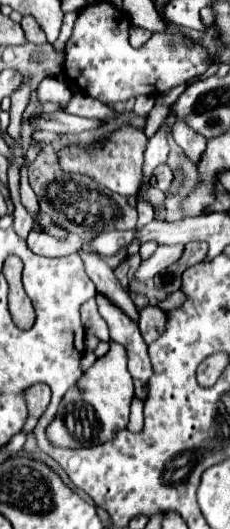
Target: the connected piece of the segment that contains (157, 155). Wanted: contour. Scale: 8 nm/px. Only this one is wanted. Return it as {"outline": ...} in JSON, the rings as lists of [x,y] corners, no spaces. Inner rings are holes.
{"outline":[[[167,117],[165,127],[159,129],[159,131],[149,139],[149,145],[147,145],[147,151],[145,151],[145,167],[143,167],[145,181],[143,181],[143,185],[140,187],[140,192],[149,189],[149,177],[151,177],[151,173],[155,171],[155,167],[167,161],[167,155],[169,155],[167,129],[171,129],[173,123],[175,123],[175,117]]]}

